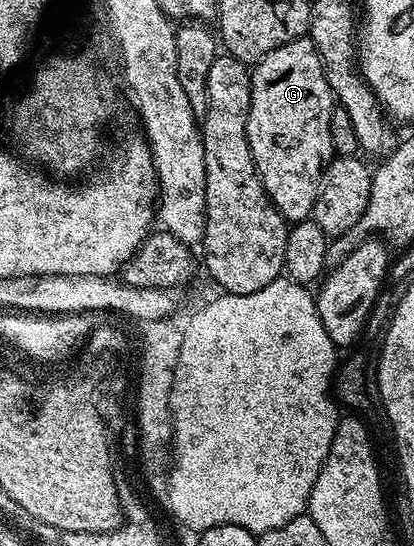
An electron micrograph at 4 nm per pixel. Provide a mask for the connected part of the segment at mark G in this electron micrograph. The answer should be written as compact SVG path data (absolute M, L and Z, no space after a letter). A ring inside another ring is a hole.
M309 37L297 38L295 42L284 44L268 56L264 56L253 67L250 76L250 115L248 116L248 136L254 163L258 165L258 175L266 189L266 195L275 208L282 213L287 223L305 222L314 213L314 202L324 181L324 171L328 165L326 153L331 153L330 117L336 99L326 79L320 56Z

